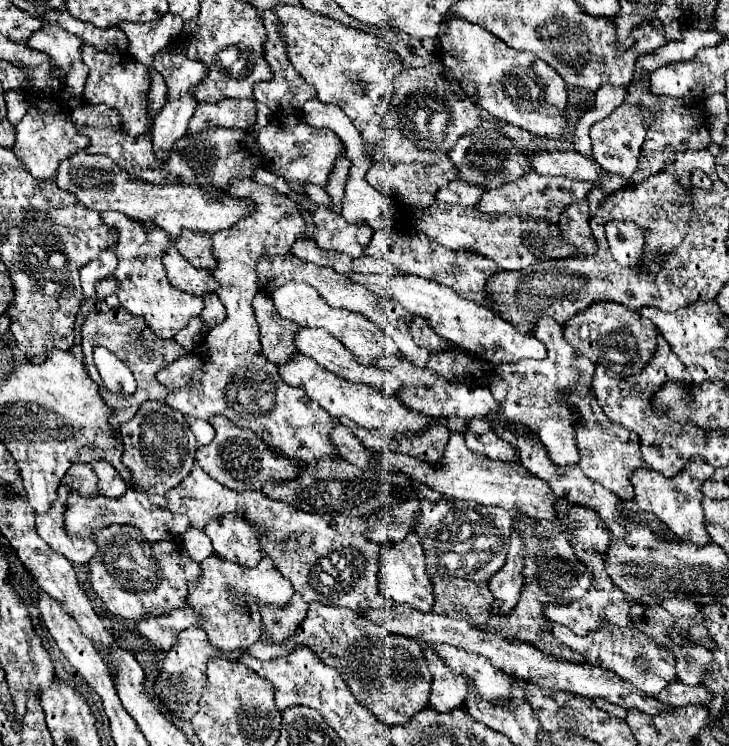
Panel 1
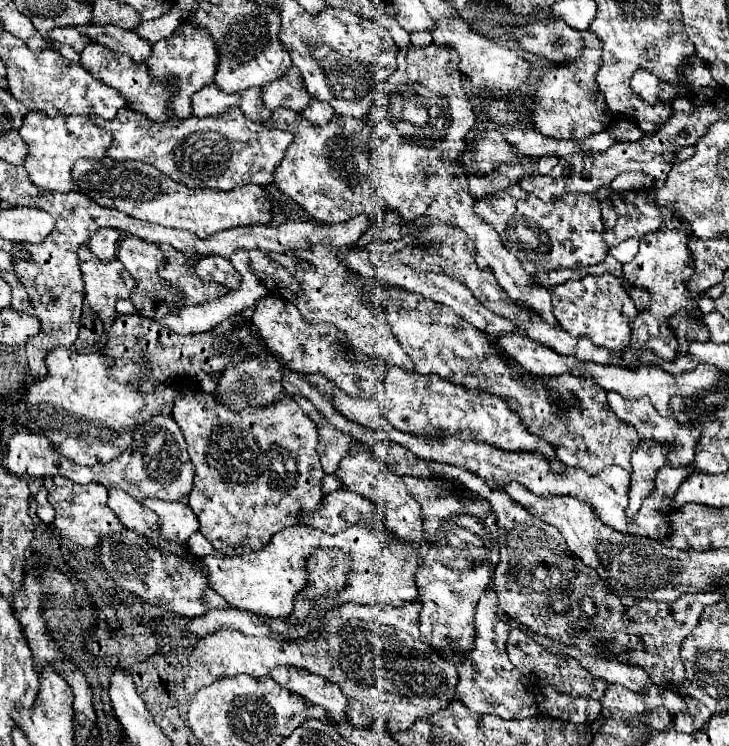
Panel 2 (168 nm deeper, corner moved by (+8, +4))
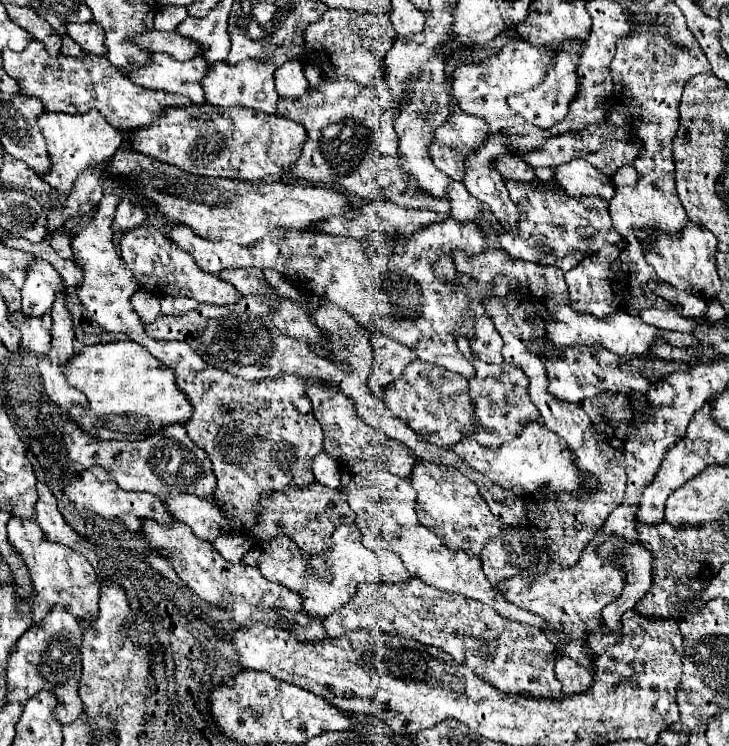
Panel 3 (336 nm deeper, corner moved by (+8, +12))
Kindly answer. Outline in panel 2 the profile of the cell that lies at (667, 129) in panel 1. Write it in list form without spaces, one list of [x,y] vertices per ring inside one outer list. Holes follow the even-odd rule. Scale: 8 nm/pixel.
[[[626,172],[626,174],[620,174],[618,178],[614,178],[610,186],[616,192],[622,192],[622,190],[642,190],[642,188],[654,186],[654,178],[650,178],[648,174],[642,174],[642,172]]]

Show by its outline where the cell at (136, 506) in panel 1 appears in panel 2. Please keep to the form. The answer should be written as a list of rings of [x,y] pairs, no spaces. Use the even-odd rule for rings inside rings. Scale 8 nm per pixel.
[[[146,498],[142,505],[158,514],[158,520],[162,524],[160,530],[164,532],[162,536],[166,536],[170,542],[184,544],[194,532],[200,530],[200,522],[186,502],[164,502],[156,498]]]

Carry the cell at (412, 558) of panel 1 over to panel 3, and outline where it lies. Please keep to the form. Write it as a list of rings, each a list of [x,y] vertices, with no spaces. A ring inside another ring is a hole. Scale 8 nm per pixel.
[[[356,524],[338,526],[332,532],[330,540],[332,540],[332,546],[324,550],[322,554],[324,554],[328,570],[332,572],[332,580],[322,580],[318,574],[314,574],[310,566],[312,554],[304,554],[302,548],[298,548],[296,542],[290,540],[288,536],[276,536],[274,540],[252,544],[252,548],[242,558],[242,564],[256,566],[264,578],[284,584],[288,590],[296,592],[302,598],[304,612],[310,612],[316,616],[330,616],[334,610],[342,608],[346,600],[354,596],[358,584],[374,584],[374,582],[404,584],[412,578],[408,570],[404,568],[404,564],[400,564],[400,558],[396,554],[368,550],[362,544],[362,536]]]

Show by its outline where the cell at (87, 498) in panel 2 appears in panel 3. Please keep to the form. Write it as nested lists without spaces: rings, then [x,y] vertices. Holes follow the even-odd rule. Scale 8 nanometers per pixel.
[[[104,468],[84,470],[82,474],[78,474],[72,482],[64,486],[64,496],[76,506],[76,510],[96,512],[106,520],[114,520],[116,524],[122,524],[130,532],[138,532],[140,528],[138,522],[142,518],[154,518],[161,524],[168,524],[168,520],[172,520],[172,516],[168,516],[168,510],[164,508],[158,496],[152,496],[148,492],[124,492],[122,488],[118,488],[118,484],[114,484],[112,476],[108,476],[108,472],[102,472],[102,470]]]

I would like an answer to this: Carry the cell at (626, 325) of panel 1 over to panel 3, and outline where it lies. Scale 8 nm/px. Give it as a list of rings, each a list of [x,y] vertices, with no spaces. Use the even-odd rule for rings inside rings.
[[[606,244],[602,250],[598,250],[592,256],[586,256],[576,268],[568,270],[564,274],[566,286],[570,292],[568,306],[580,314],[592,314],[600,320],[610,318],[620,310],[622,302],[622,290],[618,286],[618,268],[620,268],[620,252],[624,248],[620,244]]]

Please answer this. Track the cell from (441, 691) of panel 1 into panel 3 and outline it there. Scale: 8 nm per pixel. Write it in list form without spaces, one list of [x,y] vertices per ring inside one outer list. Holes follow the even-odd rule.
[[[416,462],[410,482],[418,492],[418,516],[420,524],[430,528],[450,552],[468,552],[472,556],[482,554],[488,540],[500,534],[500,522],[492,516],[488,504],[482,500],[478,488],[466,476],[450,466],[434,466],[428,462]]]

